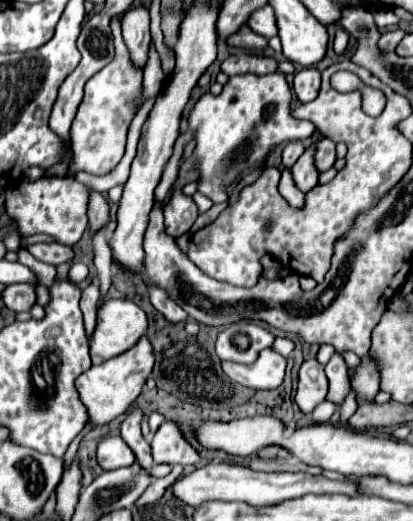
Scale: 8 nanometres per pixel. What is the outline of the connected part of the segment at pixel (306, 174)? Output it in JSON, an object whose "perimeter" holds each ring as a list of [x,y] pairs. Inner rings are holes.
{"perimeter":[[[318,134],[316,142],[312,142],[306,152],[300,156],[300,160],[292,166],[292,176],[294,176],[294,182],[296,186],[302,190],[302,192],[308,192],[312,190],[316,184],[318,184],[318,172],[316,172],[316,164],[314,164],[314,152],[316,152],[316,146],[320,140],[324,140],[326,136],[324,134]]]}

